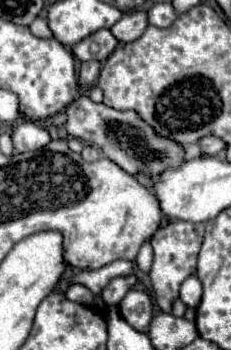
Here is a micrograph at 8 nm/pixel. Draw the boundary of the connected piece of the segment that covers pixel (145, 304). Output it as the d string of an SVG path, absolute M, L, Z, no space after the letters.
M129 290L127 296L119 302L119 312L123 320L133 326L137 332L147 332L153 318L151 298L141 290Z

